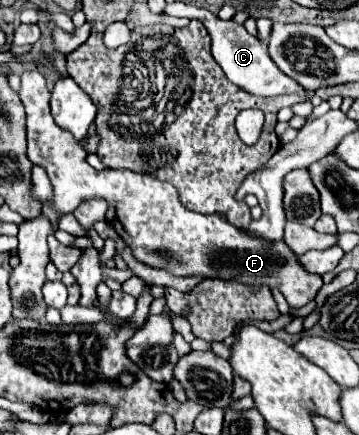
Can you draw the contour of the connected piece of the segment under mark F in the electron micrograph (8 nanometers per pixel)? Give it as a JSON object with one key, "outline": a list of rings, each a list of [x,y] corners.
{"outline":[[[30,70],[22,72],[20,80],[18,96],[26,108],[28,158],[32,164],[42,166],[52,182],[54,202],[44,204],[44,216],[50,220],[54,230],[58,230],[58,220],[64,214],[74,212],[74,208],[84,200],[104,198],[108,202],[106,220],[132,248],[134,258],[152,268],[164,268],[178,276],[204,274],[210,278],[238,280],[250,286],[266,284],[270,288],[280,288],[292,308],[302,308],[316,298],[322,288],[322,278],[308,274],[284,242],[270,244],[268,240],[254,238],[240,228],[234,228],[220,214],[204,216],[184,208],[178,198],[178,190],[170,182],[130,170],[96,172],[86,162],[86,152],[76,138],[54,122],[50,114],[50,92],[44,76]]]}

